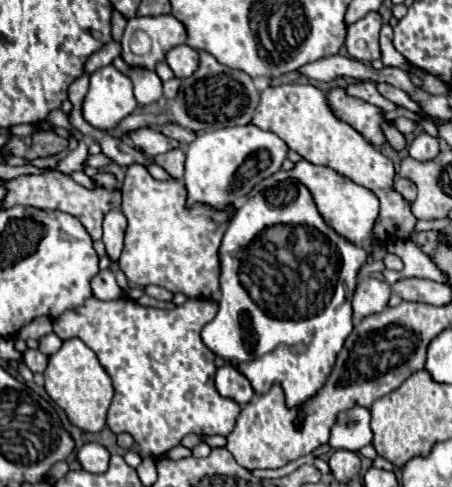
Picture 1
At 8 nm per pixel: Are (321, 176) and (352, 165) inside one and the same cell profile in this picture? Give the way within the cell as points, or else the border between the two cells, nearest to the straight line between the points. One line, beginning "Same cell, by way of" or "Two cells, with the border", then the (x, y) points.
Two cells, with the border (303, 160), (315, 165), (330, 167), (333, 171), (348, 177), (351, 181), (370, 189), (379, 198), (380, 211), (373, 227), (373, 239)

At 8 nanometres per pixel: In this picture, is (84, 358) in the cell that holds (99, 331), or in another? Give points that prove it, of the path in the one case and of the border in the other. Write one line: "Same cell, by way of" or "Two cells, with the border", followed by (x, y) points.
Two cells, with the border (62, 340), (79, 337), (87, 347), (90, 347), (95, 352), (103, 369), (111, 377), (114, 395), (106, 416), (107, 427)

